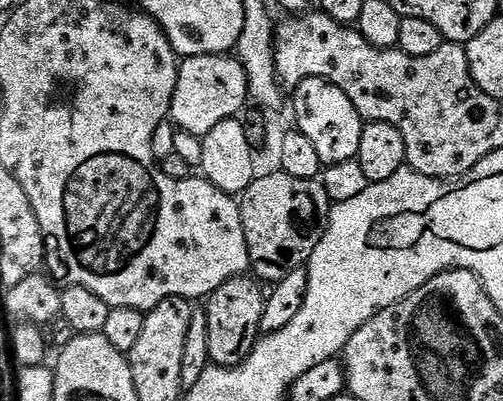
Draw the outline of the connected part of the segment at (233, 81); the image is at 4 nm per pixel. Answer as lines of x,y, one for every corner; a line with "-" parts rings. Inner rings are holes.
204,54
184,59
178,65
169,118
177,130
186,130
202,139
215,124
238,117
249,101
249,80
241,61
229,54

